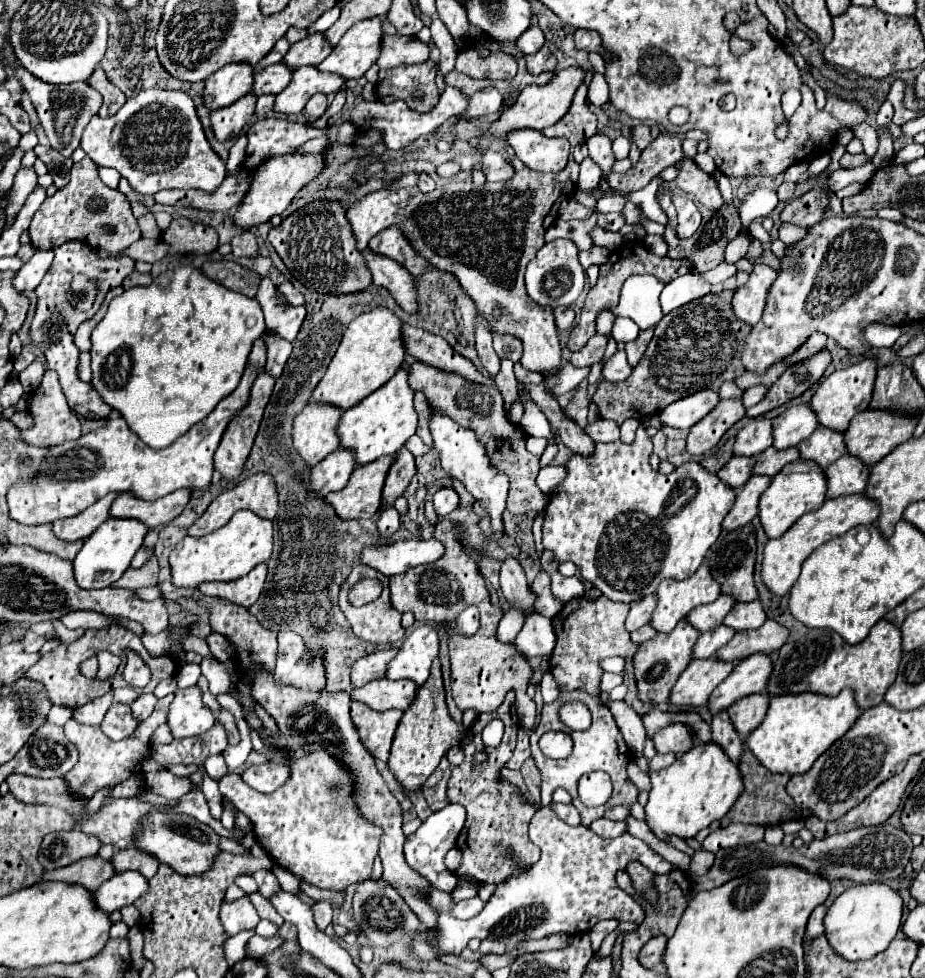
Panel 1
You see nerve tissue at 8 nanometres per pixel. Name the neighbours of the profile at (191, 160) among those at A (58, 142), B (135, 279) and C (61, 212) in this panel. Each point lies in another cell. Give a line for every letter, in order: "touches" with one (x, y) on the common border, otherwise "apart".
A: touches (85, 127)
B: apart
C: touches (92, 160)

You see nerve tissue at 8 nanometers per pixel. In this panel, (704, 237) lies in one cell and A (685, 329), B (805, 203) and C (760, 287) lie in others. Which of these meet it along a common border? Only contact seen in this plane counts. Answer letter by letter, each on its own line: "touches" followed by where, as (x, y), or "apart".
A: apart
B: apart
C: apart

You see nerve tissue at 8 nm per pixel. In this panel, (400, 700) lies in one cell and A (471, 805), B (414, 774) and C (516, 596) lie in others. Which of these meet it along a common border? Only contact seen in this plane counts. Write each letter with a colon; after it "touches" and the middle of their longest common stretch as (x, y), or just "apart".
A: apart
B: touches (412, 700)
C: apart

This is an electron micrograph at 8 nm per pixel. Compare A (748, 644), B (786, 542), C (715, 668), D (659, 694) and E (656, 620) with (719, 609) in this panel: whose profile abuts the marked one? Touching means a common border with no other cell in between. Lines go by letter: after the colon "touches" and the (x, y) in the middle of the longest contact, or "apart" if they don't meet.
A: apart
B: apart
C: apart
D: touches (692, 626)
E: touches (702, 604)

